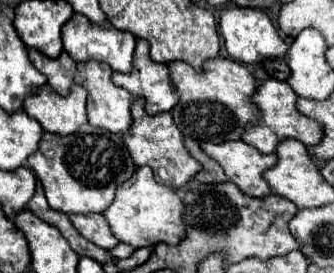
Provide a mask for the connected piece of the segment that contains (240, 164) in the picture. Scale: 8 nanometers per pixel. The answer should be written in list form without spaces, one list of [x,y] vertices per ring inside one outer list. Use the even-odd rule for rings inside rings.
[[[225,141],[225,143],[201,143],[201,149],[215,159],[229,181],[233,181],[245,195],[265,197],[271,193],[269,185],[263,179],[263,171],[273,167],[277,161],[275,153],[261,153],[243,141]]]

